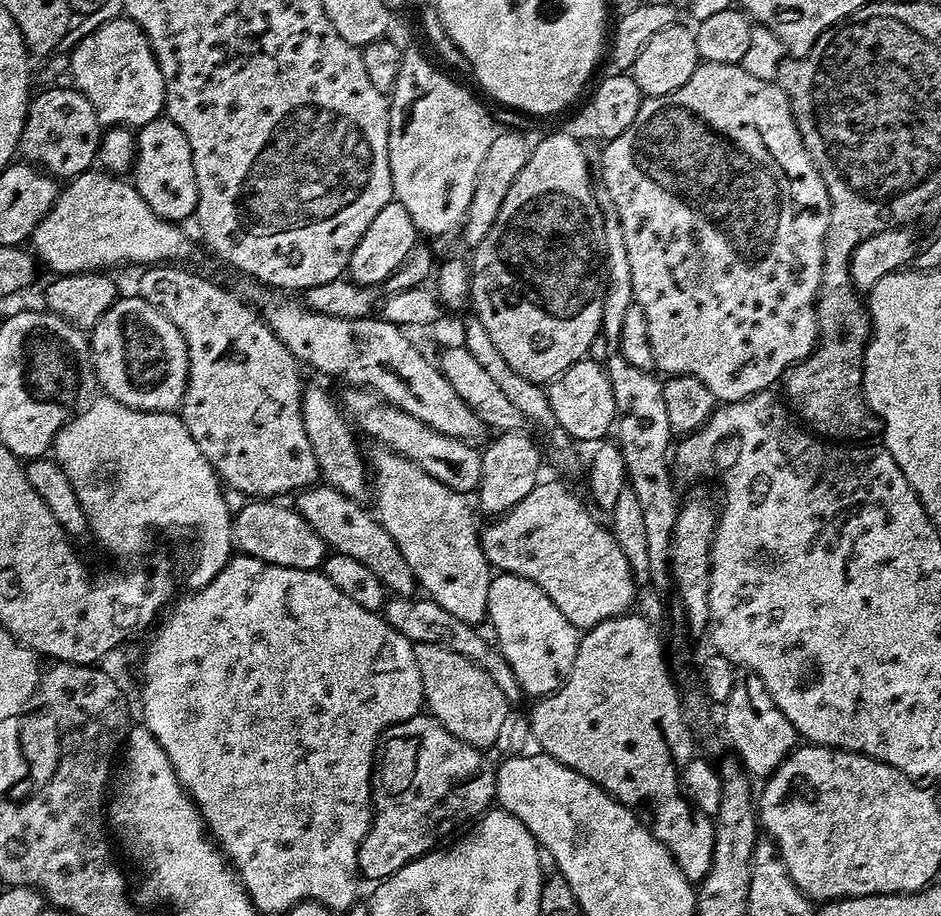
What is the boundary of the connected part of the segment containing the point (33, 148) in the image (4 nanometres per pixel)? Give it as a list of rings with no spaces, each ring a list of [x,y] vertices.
[[[48,86],[44,89],[45,92],[40,92],[31,97],[29,106],[28,106],[28,116],[24,120],[24,129],[22,130],[22,134],[20,135],[20,147],[19,151],[24,152],[23,159],[25,161],[31,162],[37,169],[43,170],[47,175],[53,178],[61,178],[60,176],[64,176],[63,178],[71,178],[74,176],[80,176],[84,172],[89,171],[93,167],[93,162],[97,159],[98,153],[100,151],[100,143],[102,137],[102,125],[100,123],[100,119],[98,118],[98,114],[96,113],[96,108],[77,90],[75,87],[67,86],[68,88],[60,88],[61,86]]]

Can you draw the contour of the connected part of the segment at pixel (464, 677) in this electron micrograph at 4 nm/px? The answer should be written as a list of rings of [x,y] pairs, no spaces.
[[[418,644],[415,649],[427,711],[444,725],[447,732],[460,740],[474,748],[491,749],[510,711],[506,693],[488,677],[487,672],[460,652],[451,652],[433,644]]]

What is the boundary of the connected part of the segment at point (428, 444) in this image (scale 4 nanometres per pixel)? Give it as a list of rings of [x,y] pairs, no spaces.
[[[348,386],[343,390],[345,391],[344,400],[342,396],[343,411],[353,421],[356,419],[368,435],[381,440],[384,443],[381,445],[385,449],[410,458],[416,464],[420,464],[422,470],[426,470],[426,474],[438,478],[438,482],[442,482],[454,490],[472,494],[479,489],[480,482],[484,478],[482,452],[479,447],[477,449],[471,448],[473,445],[467,440],[447,436],[430,426],[426,426],[426,422],[414,418],[414,414],[406,414],[406,410],[382,399],[374,391],[359,386]]]

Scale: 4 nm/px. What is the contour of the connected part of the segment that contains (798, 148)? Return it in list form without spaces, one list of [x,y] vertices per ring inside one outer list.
[[[701,62],[697,64],[694,74],[681,88],[674,90],[670,94],[661,96],[650,96],[641,99],[640,109],[634,122],[618,134],[618,138],[607,141],[603,145],[604,154],[600,158],[601,172],[604,178],[604,186],[608,190],[611,207],[615,208],[618,218],[620,219],[620,229],[624,235],[624,245],[626,246],[626,258],[630,258],[630,282],[632,283],[632,298],[635,307],[646,314],[646,330],[650,334],[650,346],[654,350],[654,362],[659,371],[668,373],[669,377],[674,376],[693,376],[702,381],[713,394],[717,401],[731,402],[733,400],[745,400],[756,392],[763,392],[773,387],[772,383],[779,381],[785,370],[792,364],[799,364],[812,353],[813,348],[818,343],[818,329],[816,327],[816,298],[820,295],[820,279],[824,269],[824,236],[828,233],[828,222],[832,219],[832,201],[828,197],[828,185],[824,183],[823,176],[820,175],[820,169],[816,167],[810,154],[806,150],[804,140],[800,137],[800,131],[796,125],[796,117],[792,115],[792,103],[788,100],[783,88],[779,83],[762,78],[754,78],[754,74],[746,74],[743,63],[723,64],[722,62]]]

